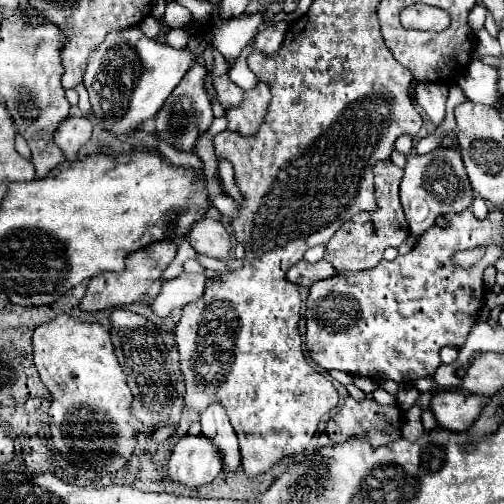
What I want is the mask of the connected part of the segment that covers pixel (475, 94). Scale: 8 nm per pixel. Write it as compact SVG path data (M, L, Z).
M473 59L467 65L467 73L457 79L463 95L473 103L493 105L497 101L497 69Z

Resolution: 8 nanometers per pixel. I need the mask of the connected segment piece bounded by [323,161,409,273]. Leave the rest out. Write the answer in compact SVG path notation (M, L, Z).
M379 161L373 169L373 175L375 175L375 195L377 195L379 211L359 213L351 221L345 221L339 227L339 233L335 233L335 237L331 237L331 241L327 243L327 251L323 259L329 261L337 273L363 271L363 269L375 267L383 259L383 253L387 247L399 247L409 235L407 219L399 203L399 183L401 183L403 171L391 161Z

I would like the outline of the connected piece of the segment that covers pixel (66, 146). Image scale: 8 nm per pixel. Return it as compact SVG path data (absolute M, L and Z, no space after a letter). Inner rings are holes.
M69 115L55 131L55 143L61 147L67 161L73 161L77 157L79 147L83 147L89 139L91 139L91 121L85 117Z

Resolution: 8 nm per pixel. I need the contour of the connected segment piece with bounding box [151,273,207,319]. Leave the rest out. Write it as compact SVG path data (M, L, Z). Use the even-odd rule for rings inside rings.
M181 273L175 279L169 279L161 285L159 295L153 299L151 309L159 319L169 317L175 309L183 309L187 303L193 303L205 291L207 277L203 273Z

